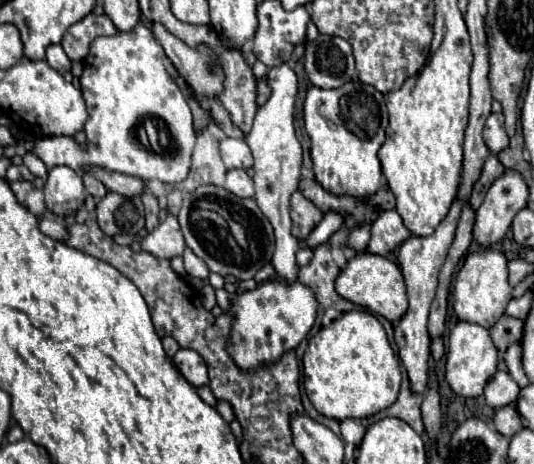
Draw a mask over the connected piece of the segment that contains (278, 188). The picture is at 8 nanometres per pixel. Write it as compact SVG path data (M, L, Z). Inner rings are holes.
M290 65L272 67L266 75L270 97L268 101L256 111L254 125L250 133L244 137L252 155L254 155L254 187L256 187L256 203L260 211L268 217L276 233L276 251L272 257L272 267L286 283L298 281L298 265L296 265L296 251L300 241L290 233L290 195L300 185L300 171L302 171L302 145L296 139L294 129L294 115L296 115L296 95L298 95L298 79Z

